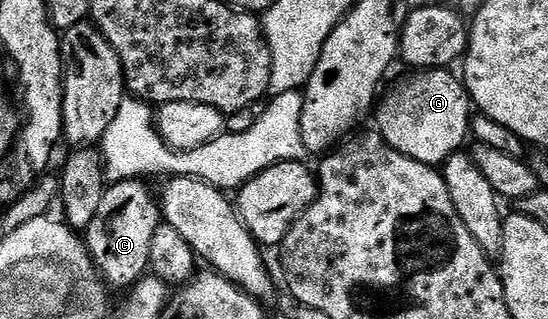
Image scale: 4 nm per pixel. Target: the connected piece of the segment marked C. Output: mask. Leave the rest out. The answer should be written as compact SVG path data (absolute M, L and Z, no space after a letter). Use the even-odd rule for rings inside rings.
M127 179L113 183L105 190L102 206L94 221L90 221L86 232L88 252L92 255L97 272L109 288L135 287L149 270L150 241L162 222L157 196L147 187L147 182L139 179Z

